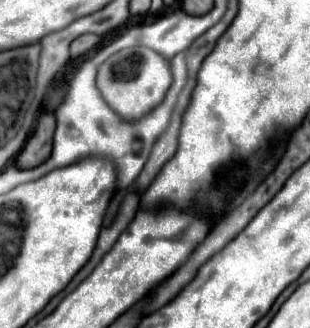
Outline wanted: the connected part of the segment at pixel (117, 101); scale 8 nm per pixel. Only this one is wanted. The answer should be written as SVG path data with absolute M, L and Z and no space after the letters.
M132 47L114 53L98 67L96 75L96 87L102 93L104 101L110 105L110 109L114 109L114 113L120 113L120 117L126 121L134 121L150 113L164 99L170 83L172 73L168 61L146 47Z

